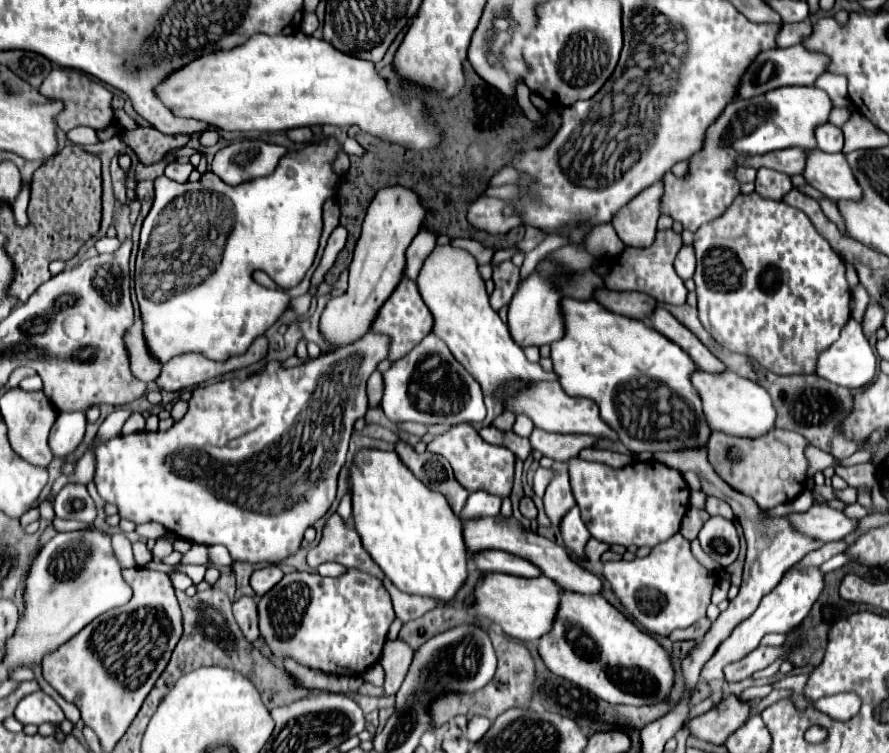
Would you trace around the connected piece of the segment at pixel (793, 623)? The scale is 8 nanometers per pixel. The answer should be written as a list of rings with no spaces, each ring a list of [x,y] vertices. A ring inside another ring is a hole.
[[[802,567],[802,569],[790,569],[784,579],[768,593],[764,595],[764,599],[760,601],[758,609],[744,619],[744,623],[738,623],[732,631],[732,635],[728,639],[724,639],[720,643],[720,647],[716,649],[716,653],[708,659],[708,663],[702,669],[702,679],[706,683],[714,683],[714,681],[722,681],[724,679],[724,665],[740,661],[744,655],[748,655],[752,649],[758,647],[760,639],[768,633],[788,633],[792,629],[796,629],[812,611],[814,603],[820,599],[820,593],[824,591],[824,583],[826,583],[826,573],[820,567]]]

